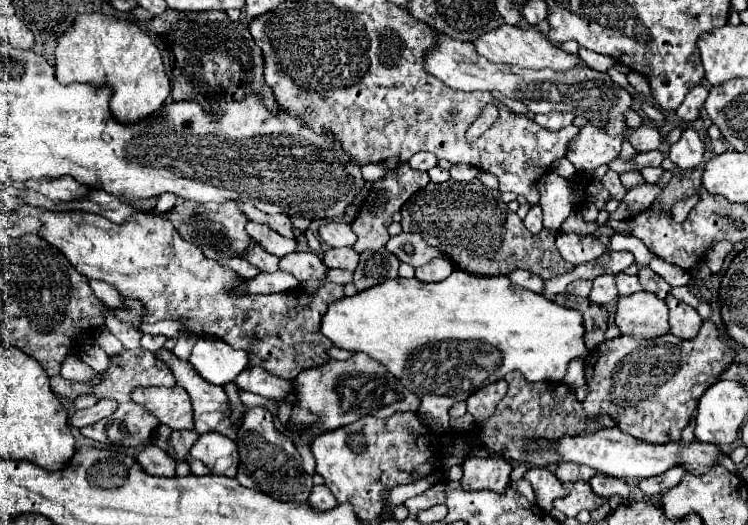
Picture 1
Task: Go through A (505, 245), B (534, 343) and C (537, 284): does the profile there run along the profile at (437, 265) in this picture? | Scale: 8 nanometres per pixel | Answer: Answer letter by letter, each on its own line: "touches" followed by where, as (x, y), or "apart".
A: touches (450, 261)
B: touches (434, 282)
C: apart

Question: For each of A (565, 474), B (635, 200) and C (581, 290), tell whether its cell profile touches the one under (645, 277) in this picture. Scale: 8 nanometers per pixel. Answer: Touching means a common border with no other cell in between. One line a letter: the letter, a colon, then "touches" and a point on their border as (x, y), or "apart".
A: apart
B: apart
C: apart

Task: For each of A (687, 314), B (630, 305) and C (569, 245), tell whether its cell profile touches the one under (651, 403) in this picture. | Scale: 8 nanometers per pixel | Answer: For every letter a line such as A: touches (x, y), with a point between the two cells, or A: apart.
A: touches (686, 338)
B: touches (643, 338)
C: apart

